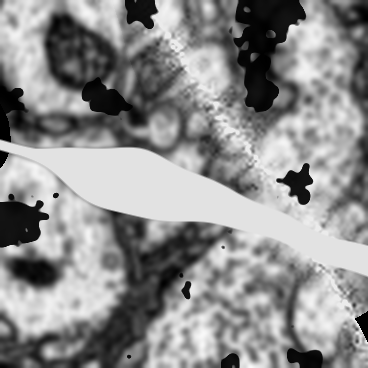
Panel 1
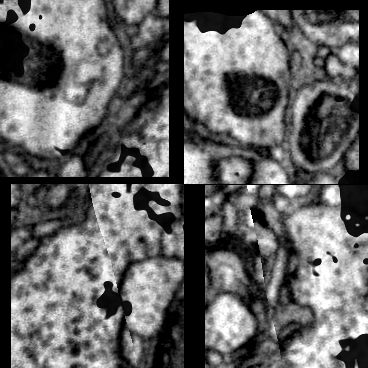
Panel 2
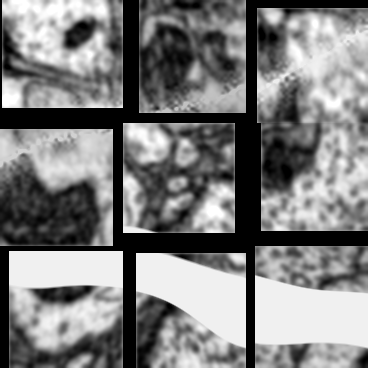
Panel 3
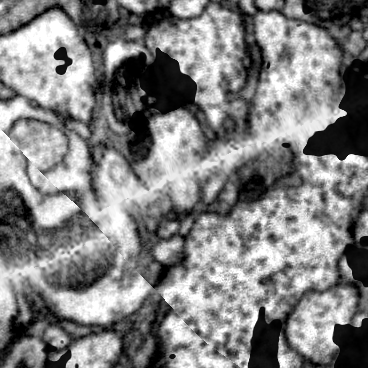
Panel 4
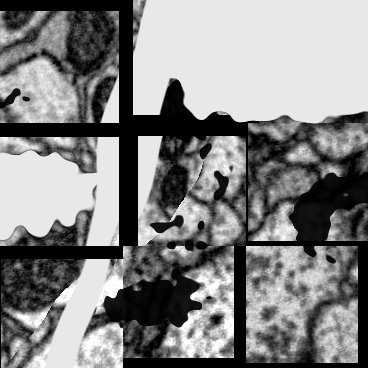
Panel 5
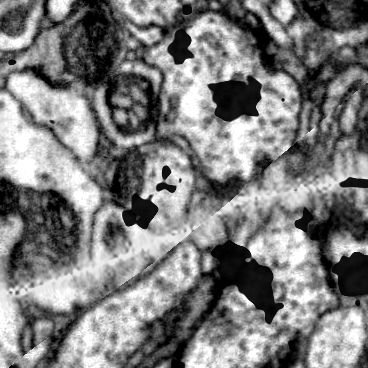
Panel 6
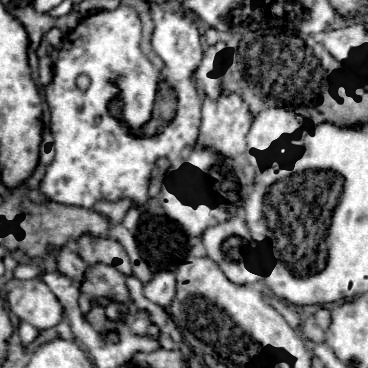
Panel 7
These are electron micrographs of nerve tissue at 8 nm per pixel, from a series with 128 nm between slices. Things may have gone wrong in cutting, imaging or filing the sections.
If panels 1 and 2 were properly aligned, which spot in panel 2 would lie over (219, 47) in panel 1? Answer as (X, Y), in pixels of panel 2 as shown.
(244, 287)

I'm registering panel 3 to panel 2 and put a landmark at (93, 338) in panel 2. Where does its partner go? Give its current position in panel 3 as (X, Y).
(275, 355)

